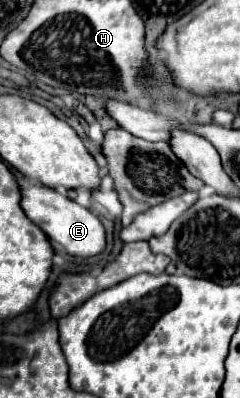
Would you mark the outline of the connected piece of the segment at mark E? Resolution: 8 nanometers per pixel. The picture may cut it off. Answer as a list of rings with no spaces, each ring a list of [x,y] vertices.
[[[37,184],[25,186],[21,188],[21,208],[31,218],[31,222],[35,222],[49,236],[49,240],[61,246],[67,254],[77,256],[77,258],[89,258],[103,252],[105,228],[99,222],[99,218],[91,214],[87,208],[63,196],[61,192],[47,186],[37,186]]]

